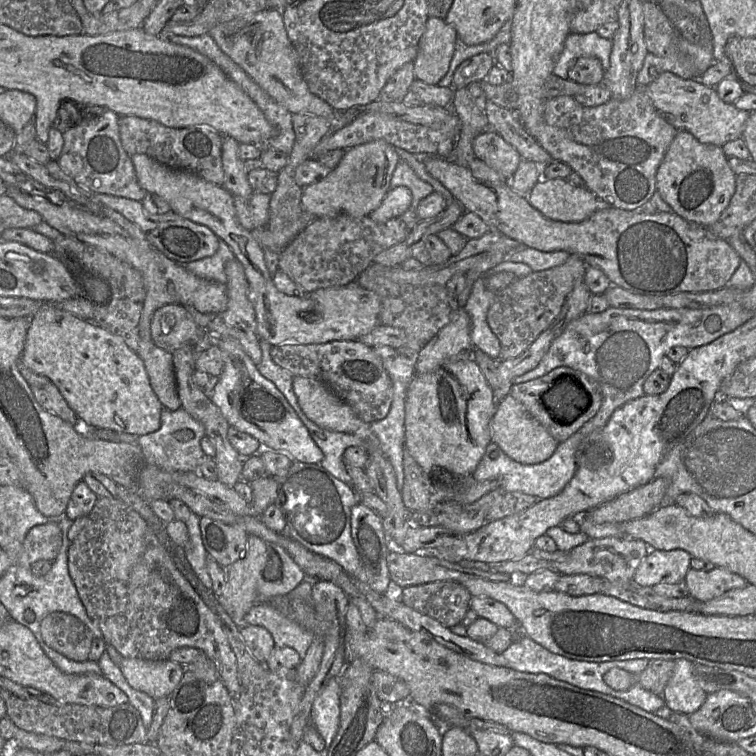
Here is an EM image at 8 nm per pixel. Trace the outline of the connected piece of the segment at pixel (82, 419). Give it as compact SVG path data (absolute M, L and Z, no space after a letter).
M43 304L30 319L21 362L34 373L48 378L76 413L79 423L89 430L109 429L139 437L153 433L161 426L164 407L151 387L144 362L138 354L121 337L54 304Z

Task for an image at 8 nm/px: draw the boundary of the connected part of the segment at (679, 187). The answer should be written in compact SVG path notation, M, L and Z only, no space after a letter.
M680 130L669 145L656 173L656 191L672 208L673 212L692 224L704 227L718 221L724 209L728 206L736 187L736 174L728 164L728 157L721 146L703 144L691 133Z

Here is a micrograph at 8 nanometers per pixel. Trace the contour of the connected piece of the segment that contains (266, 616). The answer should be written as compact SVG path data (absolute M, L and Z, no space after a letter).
M259 603L244 617L247 625L266 628L273 636L275 647L291 647L303 659L316 635L284 614L278 605Z

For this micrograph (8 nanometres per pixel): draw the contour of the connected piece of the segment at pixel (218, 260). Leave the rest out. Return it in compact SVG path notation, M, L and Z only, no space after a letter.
M219 239L219 248L214 255L181 265L184 265L189 272L200 278L220 282L226 285L227 276L225 273L225 265L233 258L234 254L230 247Z

